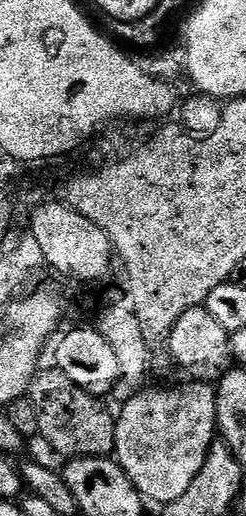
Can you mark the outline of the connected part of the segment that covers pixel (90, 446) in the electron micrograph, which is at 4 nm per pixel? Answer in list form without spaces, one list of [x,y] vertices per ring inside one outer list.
[[[42,368],[33,378],[27,396],[31,403],[35,403],[35,412],[39,414],[40,440],[45,440],[59,456],[64,459],[109,457],[116,450],[117,423],[114,414],[109,414],[106,402],[71,383],[61,369]]]

